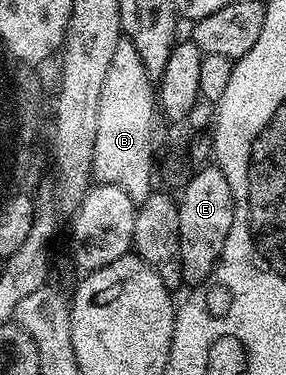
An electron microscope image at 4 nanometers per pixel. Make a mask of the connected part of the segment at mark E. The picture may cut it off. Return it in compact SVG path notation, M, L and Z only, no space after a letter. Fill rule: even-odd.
M205 164L201 171L194 173L180 191L177 202L179 216L179 248L182 250L182 276L186 283L200 284L217 267L221 259L223 244L227 240L227 232L231 232L231 220L233 219L233 197L231 196L231 184L227 184L227 176L215 164Z

